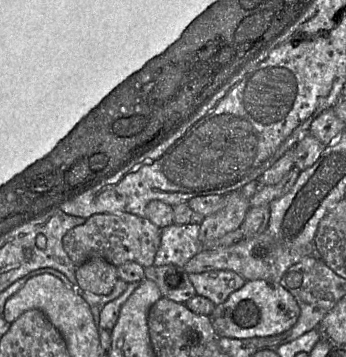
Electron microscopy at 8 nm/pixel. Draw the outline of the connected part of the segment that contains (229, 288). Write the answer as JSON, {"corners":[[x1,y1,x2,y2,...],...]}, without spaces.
{"corners":[[229,270,189,273,196,294,211,300,216,306,224,303,231,293,244,286,246,280]]}

